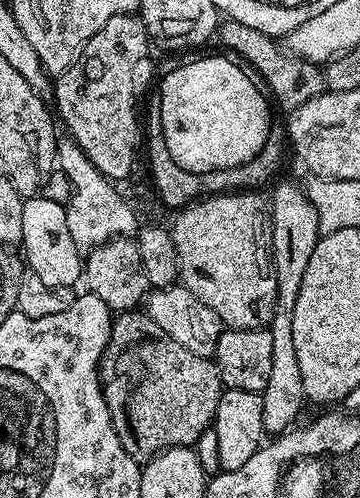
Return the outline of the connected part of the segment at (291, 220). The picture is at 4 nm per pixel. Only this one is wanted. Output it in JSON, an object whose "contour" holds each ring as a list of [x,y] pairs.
{"contour":[[[278,182],[272,188],[271,230],[273,232],[273,272],[277,282],[277,300],[275,313],[268,328],[272,337],[271,372],[267,385],[260,392],[263,401],[262,422],[266,434],[284,434],[290,430],[297,415],[305,405],[305,390],[300,376],[299,361],[296,360],[295,341],[292,340],[292,318],[295,301],[299,298],[299,285],[303,281],[303,273],[311,261],[311,253],[315,253],[315,245],[321,238],[319,217],[314,206],[306,197],[304,190],[293,183]]]}

